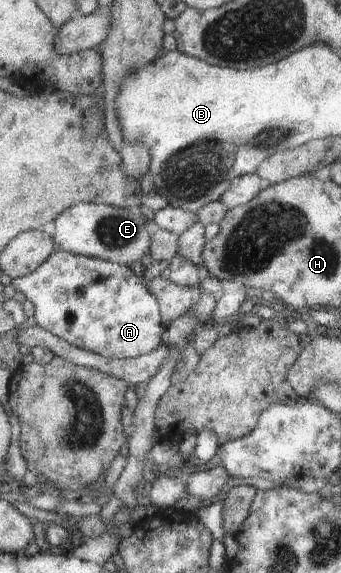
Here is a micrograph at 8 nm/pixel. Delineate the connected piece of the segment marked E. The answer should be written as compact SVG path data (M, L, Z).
M79 203L68 208L54 223L52 237L59 250L125 266L150 260L151 232L155 226L152 217L143 215L140 207L120 209L106 204Z

